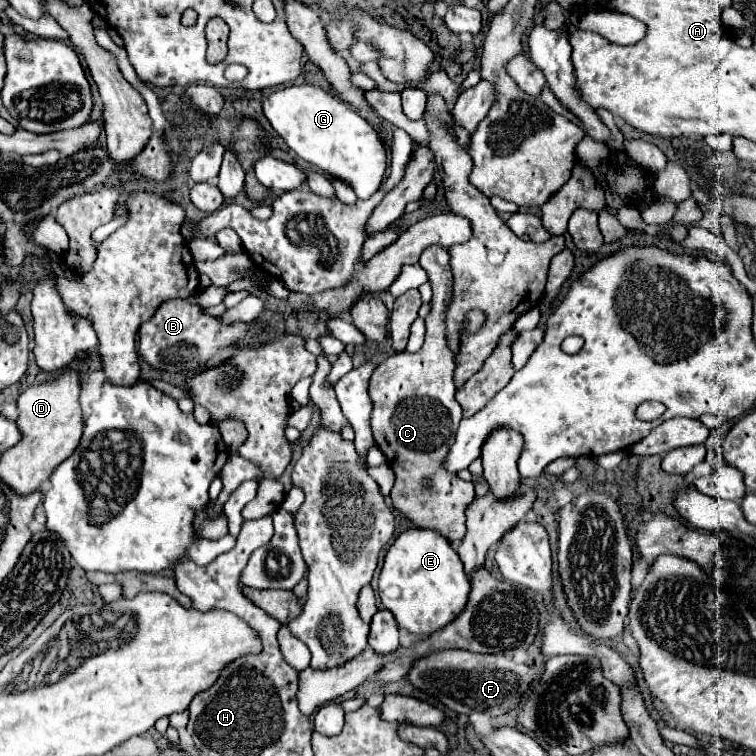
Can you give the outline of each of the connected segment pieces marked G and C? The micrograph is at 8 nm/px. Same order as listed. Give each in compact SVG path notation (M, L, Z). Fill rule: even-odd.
M291 85L263 101L263 115L303 161L349 183L359 199L369 199L381 187L387 167L385 145L377 131L335 95L313 85Z
M441 245L427 247L421 253L419 265L427 271L433 285L433 311L425 319L425 343L417 353L395 353L375 369L369 383L369 395L373 399L371 431L375 445L383 451L397 477L391 491L393 507L417 527L435 529L457 547L465 535L465 509L475 499L475 491L473 483L461 481L441 465L461 421L461 407L455 401L453 383L455 359L445 341L445 309L451 303L453 273L449 267L449 253ZM427 481L431 483L429 487L425 487Z

